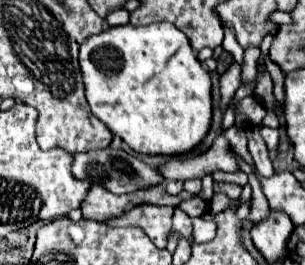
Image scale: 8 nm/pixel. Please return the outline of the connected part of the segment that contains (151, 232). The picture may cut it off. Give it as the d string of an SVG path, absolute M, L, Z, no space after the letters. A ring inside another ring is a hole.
M140 204L130 208L118 218L106 220L108 226L142 226L144 232L158 248L166 248L168 234L172 230L172 208L156 204Z

